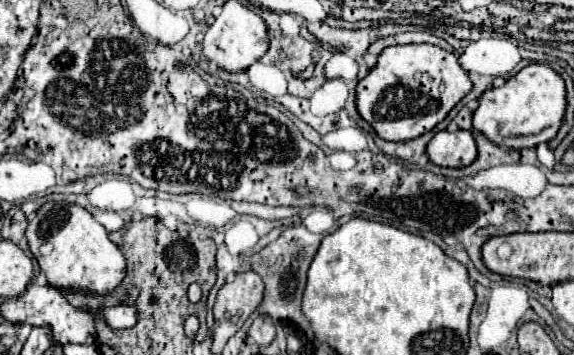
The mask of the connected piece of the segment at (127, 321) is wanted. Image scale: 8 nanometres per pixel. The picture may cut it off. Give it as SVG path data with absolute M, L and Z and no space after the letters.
M132 287L128 293L128 301L126 305L116 305L116 307L108 307L102 309L102 317L108 321L110 327L114 329L124 329L124 327L132 327L136 323L136 309L134 309L134 299L138 297L138 289Z

